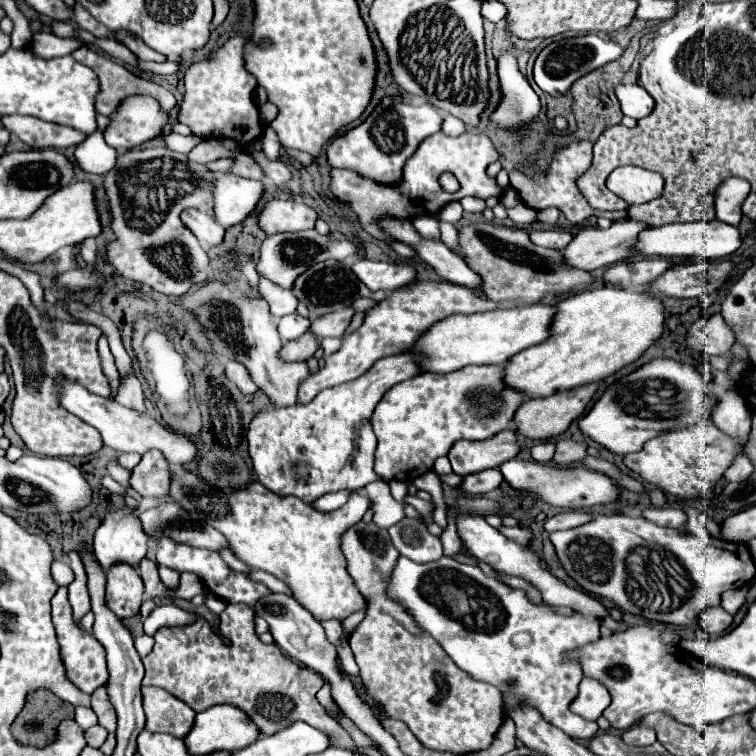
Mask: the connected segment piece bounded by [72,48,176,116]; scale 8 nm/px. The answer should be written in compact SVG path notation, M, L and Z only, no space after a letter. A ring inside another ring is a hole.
M80 48L80 50L76 50L72 56L74 56L74 60L78 60L78 62L90 66L90 68L98 74L98 78L100 78L100 94L98 94L98 100L96 100L96 110L98 110L100 114L104 114L104 116L112 116L112 114L118 110L120 102L122 102L124 98L128 98L128 96L134 96L134 94L152 96L154 100L160 102L160 108L162 108L164 112L168 112L168 110L172 110L172 108L176 106L176 98L174 98L166 88L162 88L162 86L158 86L158 84L154 84L154 82L148 82L148 80L142 80L142 78L130 74L124 66L112 62L112 60L106 58L106 56L96 54L96 52L90 50L90 48Z

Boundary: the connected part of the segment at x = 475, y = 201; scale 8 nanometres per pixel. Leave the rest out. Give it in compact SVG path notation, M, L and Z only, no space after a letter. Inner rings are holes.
M464 198L464 200L460 200L460 204L464 206L464 212L484 212L484 208L486 208L484 200L480 200L480 198Z

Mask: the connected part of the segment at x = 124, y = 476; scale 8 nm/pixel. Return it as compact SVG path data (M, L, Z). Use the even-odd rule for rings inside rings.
M112 458L110 462L108 462L108 474L118 482L118 484L122 484L124 488L128 488L128 478L130 478L130 472L124 468L124 466L120 466L118 464L118 460L116 458Z

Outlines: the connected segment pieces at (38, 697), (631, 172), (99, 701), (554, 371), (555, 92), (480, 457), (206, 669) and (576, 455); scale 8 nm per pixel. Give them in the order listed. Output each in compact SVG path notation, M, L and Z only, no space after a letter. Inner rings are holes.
M40 690L40 692L32 692L28 694L26 698L26 706L24 710L18 714L18 718L14 720L12 724L12 734L18 742L22 744L44 744L50 740L50 736L54 736L54 728L66 720L66 718L72 718L74 716L74 706L72 704L64 704L58 696L54 696L52 692L48 690ZM26 722L40 722L42 724L42 730L38 734L28 734L24 730L24 724Z
M625 166L616 168L609 175L606 186L628 204L644 204L660 196L660 180L662 178L658 178L658 174L654 172L648 172L636 166ZM648 186L652 186L654 190L642 196L640 192L648 190Z
M98 688L92 694L92 710L98 716L98 724L104 726L112 738L114 730L116 730L116 714L114 714L114 708L112 708L108 696L106 696L106 688Z
M614 286L582 290L558 302L558 312L554 316L550 332L552 336L546 342L516 354L506 364L506 370L504 370L504 382L510 388L516 388L530 398L536 398L536 396L542 398L560 390L572 390L588 382L600 382L606 376L618 372L622 366L638 360L664 332L664 304L660 298L656 298L646 290L634 292L626 288L614 288Z
M586 34L586 36L576 36L576 38L564 38L560 42L552 42L548 44L536 58L534 62L534 82L550 96L562 96L570 90L570 86L586 76L588 72L614 62L616 58L620 58L624 52L624 48L614 42L614 40L604 40L596 34Z
M512 428L498 432L492 440L484 442L460 440L452 446L448 458L452 462L452 470L458 476L468 476L486 468L498 468L500 464L516 458L518 452L518 432Z
M228 604L222 612L222 636L214 634L210 624L200 618L194 624L178 628L160 628L156 644L148 656L142 658L146 676L144 686L158 686L186 702L192 710L202 712L214 704L234 704L242 708L262 730L262 736L276 734L296 720L304 720L314 728L322 728L332 736L332 746L356 748L346 730L326 714L316 700L324 678L318 672L290 660L272 644L260 642L254 632L254 612L244 604Z
M558 440L556 454L554 454L554 464L558 466L570 466L580 462L586 456L586 442L574 442L574 440Z

